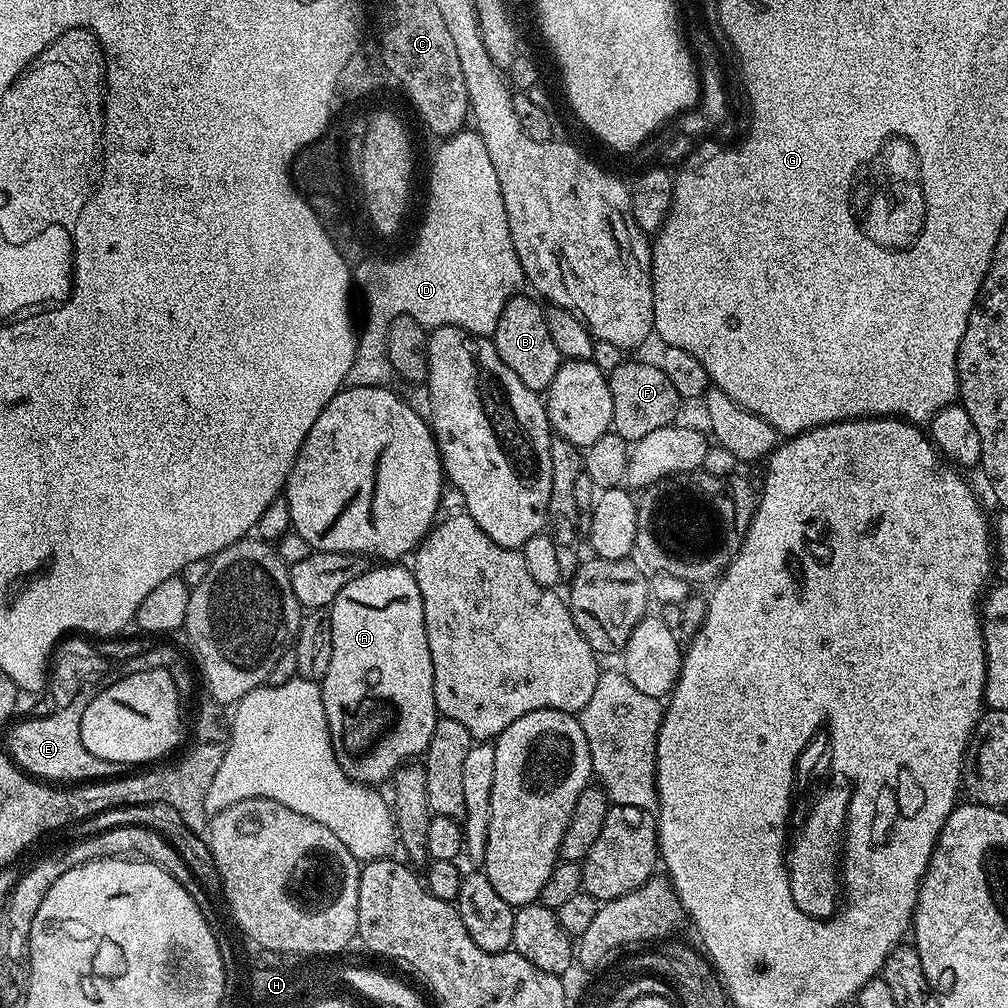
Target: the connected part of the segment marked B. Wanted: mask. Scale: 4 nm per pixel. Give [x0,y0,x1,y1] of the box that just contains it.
[490,294,562,394]

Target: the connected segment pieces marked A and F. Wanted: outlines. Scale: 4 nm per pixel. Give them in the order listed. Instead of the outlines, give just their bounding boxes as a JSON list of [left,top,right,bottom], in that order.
[[322,562,438,786],[607,359,682,442]]

